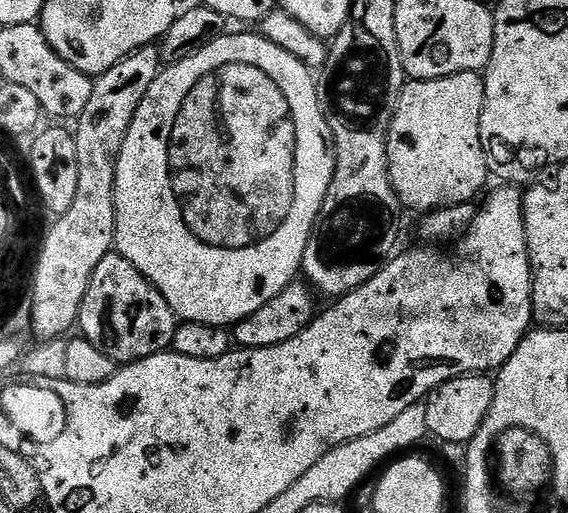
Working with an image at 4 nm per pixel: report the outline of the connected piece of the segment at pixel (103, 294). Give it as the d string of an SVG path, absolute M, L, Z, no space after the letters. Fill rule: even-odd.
M111 253L96 265L96 273L88 281L88 293L84 293L84 301L80 305L80 313L76 324L81 338L87 339L100 353L108 353L119 365L135 363L138 359L158 355L167 350L174 342L174 334L179 320L174 310L164 301L164 297L138 272L136 265L132 265L123 255Z

